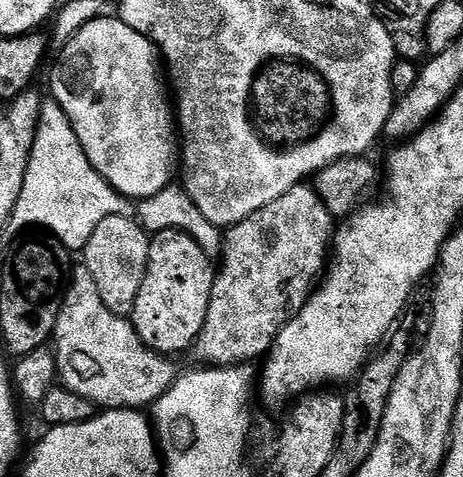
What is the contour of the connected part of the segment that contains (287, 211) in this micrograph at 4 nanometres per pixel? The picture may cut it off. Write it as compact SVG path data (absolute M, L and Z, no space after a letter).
M305 183L291 187L291 191L279 195L279 199L267 203L267 207L255 211L247 219L243 219L237 225L228 226L221 246L219 268L216 270L213 279L213 290L211 291L211 303L209 304L209 310L207 311L207 319L205 320L203 331L199 331L196 341L193 342L191 350L192 356L197 356L198 359L201 360L198 362L205 367L243 365L246 363L253 363L253 360L255 360L256 357L258 357L258 359L264 358L269 350L272 349L273 340L279 335L279 331L283 331L285 324L287 324L287 322L289 322L294 315L308 303L309 296L311 296L313 290L317 288L327 268L327 262L331 257L331 242L333 240L334 232L335 218L333 214L327 211L323 199L319 199L317 190Z

